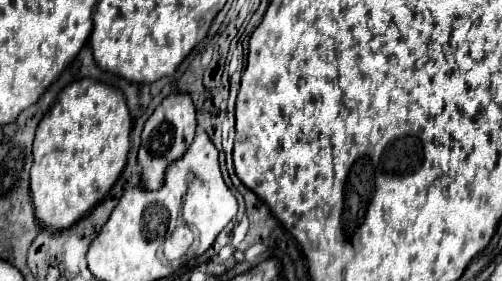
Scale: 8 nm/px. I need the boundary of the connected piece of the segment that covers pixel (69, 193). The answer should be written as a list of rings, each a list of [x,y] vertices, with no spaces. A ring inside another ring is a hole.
[[[82,78],[66,86],[38,124],[30,196],[34,216],[50,230],[66,230],[104,200],[118,180],[130,150],[132,118],[120,90]]]

